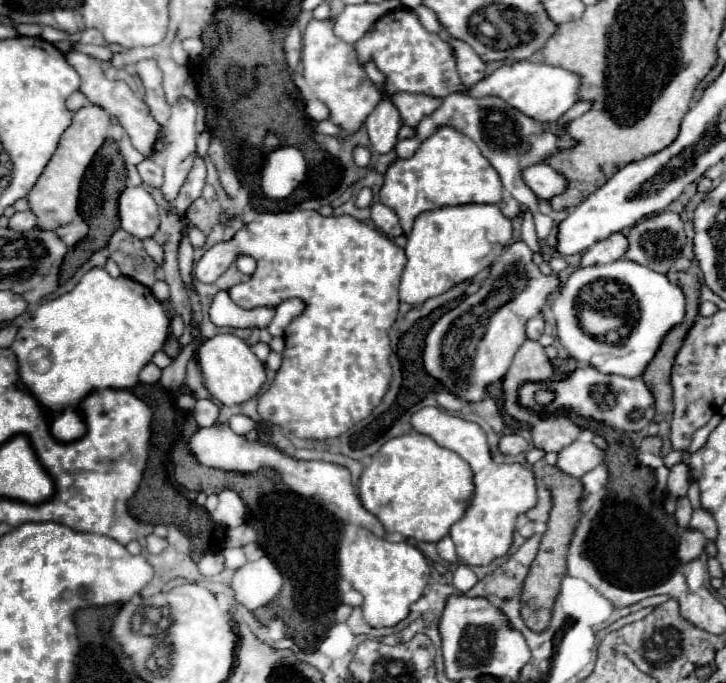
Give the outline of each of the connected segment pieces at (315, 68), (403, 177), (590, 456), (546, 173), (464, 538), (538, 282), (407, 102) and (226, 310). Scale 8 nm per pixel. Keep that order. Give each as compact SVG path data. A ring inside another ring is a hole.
M311 20L303 34L303 78L315 98L319 98L329 108L329 120L339 126L343 132L361 130L367 116L375 110L381 96L373 82L367 78L361 64L355 60L355 52L351 44L337 40L333 36L331 20Z
M441 128L441 132L435 132L421 144L415 156L389 164L381 188L381 202L399 216L401 228L409 234L421 212L457 204L499 204L501 194L503 186L499 174L477 144L455 128Z
M573 442L571 446L563 448L559 452L559 462L557 466L575 478L581 478L585 472L593 470L595 466L599 466L603 462L603 452L599 452L595 448L593 442Z
M533 164L523 170L523 182L539 196L553 198L565 190L565 178L547 164Z
M435 406L421 408L411 416L409 424L415 432L425 434L433 438L439 446L457 452L473 472L475 490L471 494L467 510L463 518L455 522L449 530L449 536L453 532L457 556L469 566L489 564L491 560L503 556L509 550L513 540L515 518L527 512L529 508L533 508L537 502L535 476L531 474L531 470L521 464L495 464L487 448L485 432L475 422L467 422L457 416L451 416L441 408L435 408Z
M523 242L509 244L483 278L481 288L475 294L467 296L459 306L445 312L425 336L425 348L423 348L425 372L463 402L481 402L485 398L487 386L505 376L515 352L525 342L525 322L541 312L547 296L559 286L557 276L543 276L531 258L533 252L529 250L527 244Z
M407 92L391 94L389 100L399 110L403 124L407 124L407 126L417 124L417 120L429 116L429 112L433 112L433 108L437 108L437 104L441 104L441 100L433 100L433 98L421 96L421 94L407 94Z
M219 290L211 302L209 318L219 328L267 328L275 316L275 308L259 306L245 310L237 306L227 290Z

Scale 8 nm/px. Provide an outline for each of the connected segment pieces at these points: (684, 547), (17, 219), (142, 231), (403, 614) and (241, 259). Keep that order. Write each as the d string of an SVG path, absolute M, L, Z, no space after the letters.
M687 528L679 538L679 562L685 564L699 558L703 548L705 548L705 536L697 530Z
M25 210L25 212L15 212L11 218L9 218L9 228L15 230L15 232L25 232L25 230L31 230L37 226L37 218L33 216L33 212Z
M127 186L119 196L121 228L137 238L149 238L157 230L157 204L143 186Z
M347 528L347 532L341 538L339 564L341 576L345 580L339 575L337 608L345 604L343 602L345 592L349 590L361 592L363 594L361 610L367 624L373 628L391 628L401 620L405 620L409 616L411 606L421 598L431 572L429 562L415 546L407 542L389 542L385 538L373 536L371 532L365 532L365 528Z
M241 254L241 256L237 256L235 264L237 264L237 268L239 268L243 274L253 274L253 272L255 272L255 260L253 260L251 256Z

